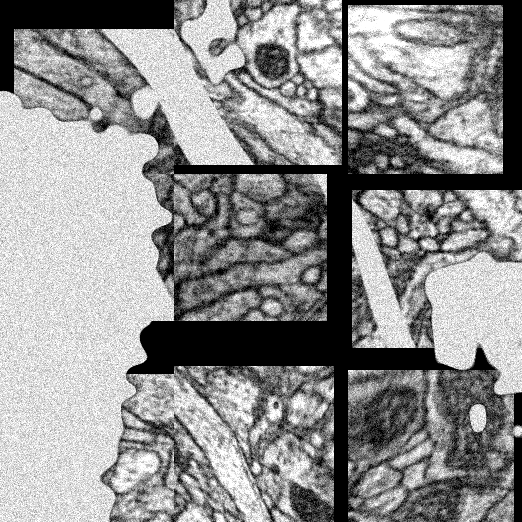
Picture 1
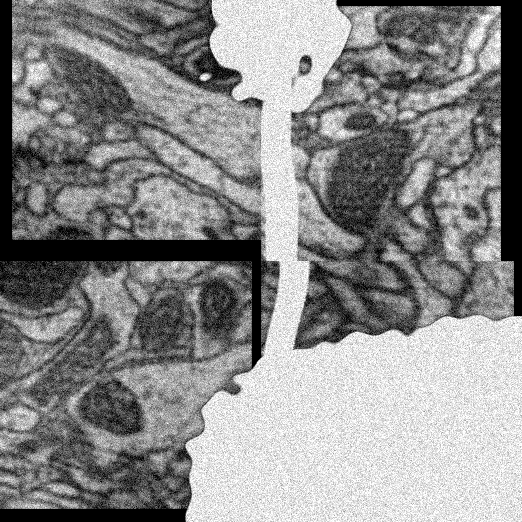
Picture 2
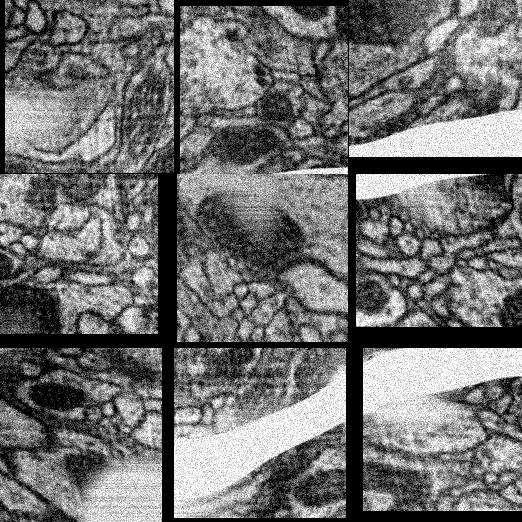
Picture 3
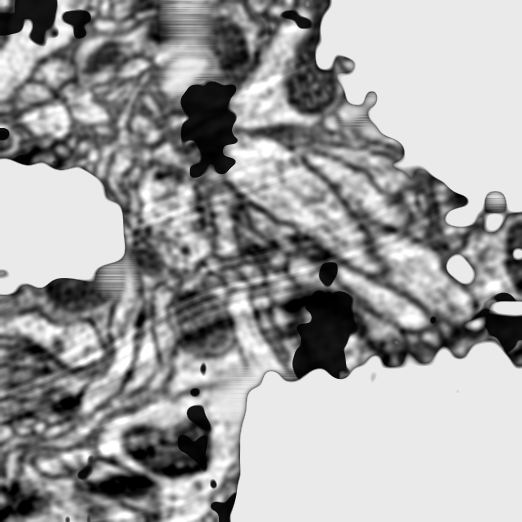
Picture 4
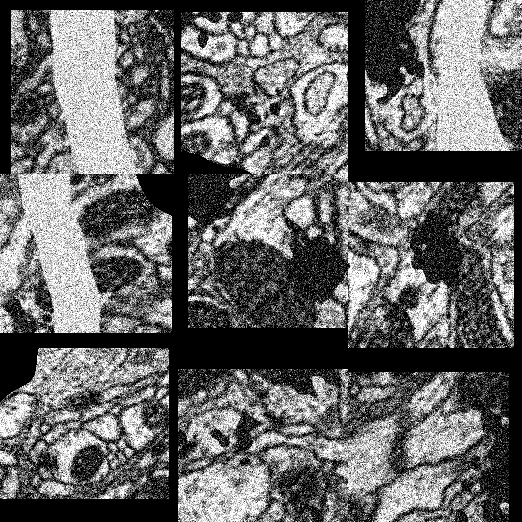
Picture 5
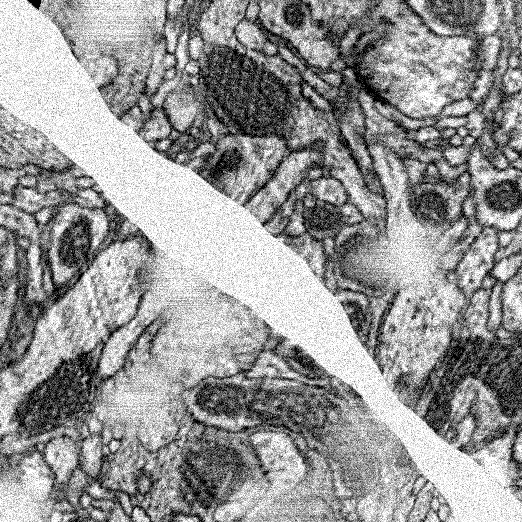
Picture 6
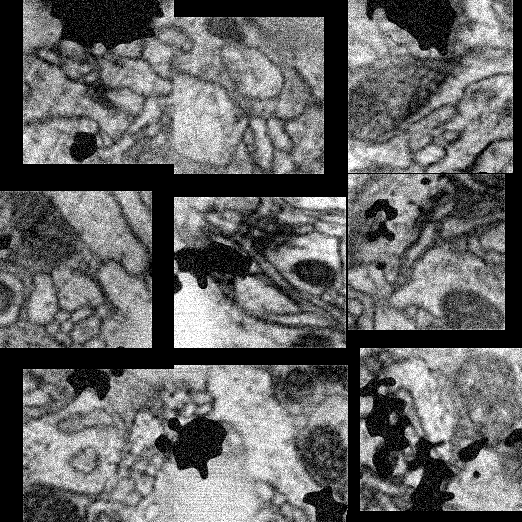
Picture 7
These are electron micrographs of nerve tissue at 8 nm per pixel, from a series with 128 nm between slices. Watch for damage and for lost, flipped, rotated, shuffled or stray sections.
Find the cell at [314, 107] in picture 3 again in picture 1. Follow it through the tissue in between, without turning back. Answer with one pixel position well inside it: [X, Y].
[385, 202]

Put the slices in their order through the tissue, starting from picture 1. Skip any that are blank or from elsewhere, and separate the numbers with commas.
1, 7, 5, 3, 6, 2, 4

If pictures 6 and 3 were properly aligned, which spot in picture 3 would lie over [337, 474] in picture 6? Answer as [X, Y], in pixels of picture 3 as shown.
[248, 375]

